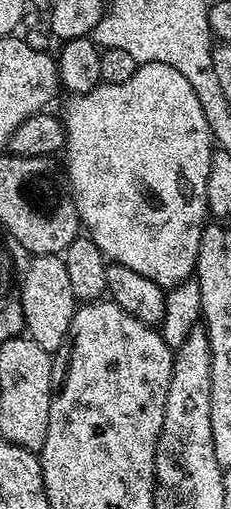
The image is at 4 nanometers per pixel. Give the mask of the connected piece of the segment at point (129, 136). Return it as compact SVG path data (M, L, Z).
M145 63L140 65L133 72L125 84L109 84L103 82L96 85L87 94L76 94L68 97L67 107L61 113L61 130L65 135L65 141L61 146L61 159L67 165L67 178L71 181L69 194L79 210L79 221L85 227L86 237L101 248L101 252L112 263L119 263L125 268L131 268L139 272L141 276L148 277L155 281L162 288L172 288L181 282L190 279L195 274L195 261L199 255L199 241L203 235L203 227L209 218L207 209L207 185L209 184L209 168L211 167L211 156L213 153L213 139L209 120L201 110L201 103L197 93L193 90L192 84L171 68L169 64Z

